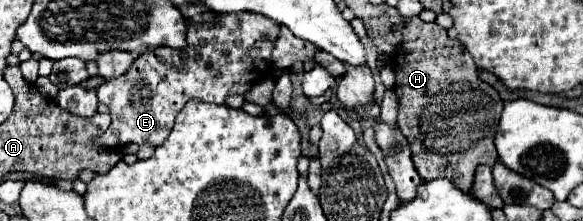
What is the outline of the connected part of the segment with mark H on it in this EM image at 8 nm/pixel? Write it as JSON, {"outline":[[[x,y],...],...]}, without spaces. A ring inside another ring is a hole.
{"outline":[[[420,17],[404,19],[402,45],[394,53],[398,95],[398,127],[410,139],[412,161],[424,181],[440,177],[450,179],[460,191],[472,193],[474,171],[478,165],[498,161],[494,135],[502,113],[502,99],[494,87],[478,77],[472,55],[446,35],[436,23],[424,23]],[[448,107],[476,107],[448,117]]]}

